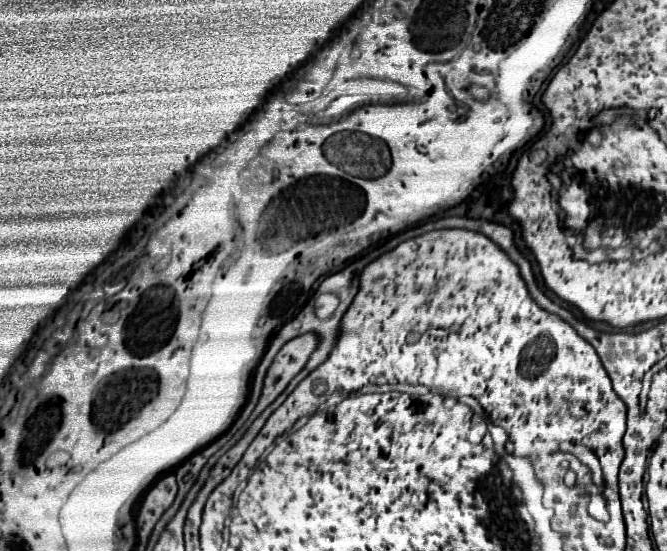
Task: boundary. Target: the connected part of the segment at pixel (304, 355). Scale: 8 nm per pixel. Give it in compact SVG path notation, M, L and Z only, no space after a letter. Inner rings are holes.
M307 333L307 335L299 335L299 337L291 339L289 343L285 343L279 349L271 367L267 369L259 403L249 421L253 421L267 405L271 405L281 395L281 391L289 385L289 381L305 367L315 345L317 345L317 337Z

